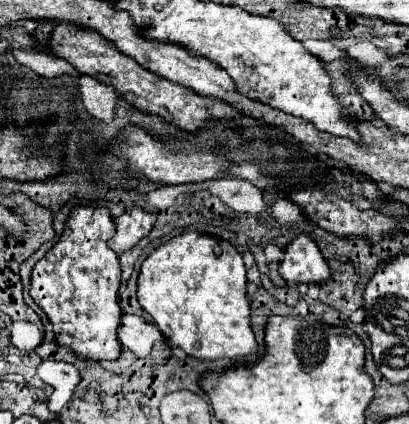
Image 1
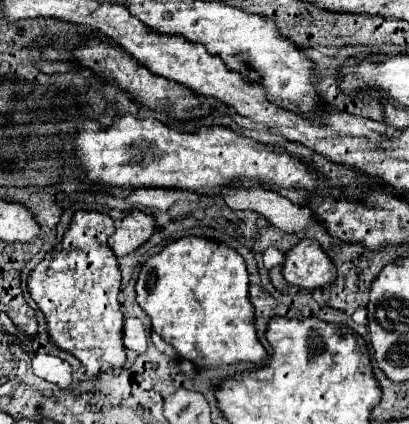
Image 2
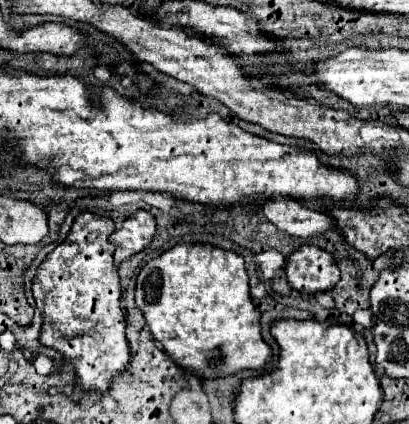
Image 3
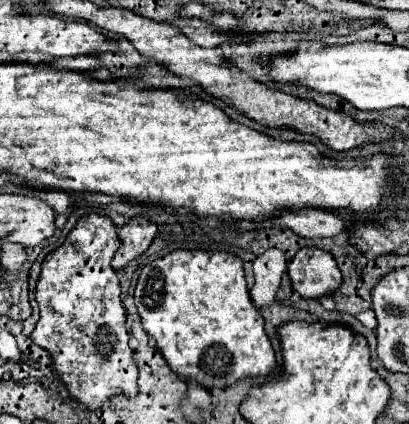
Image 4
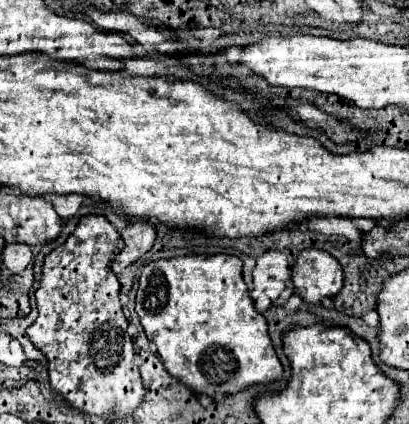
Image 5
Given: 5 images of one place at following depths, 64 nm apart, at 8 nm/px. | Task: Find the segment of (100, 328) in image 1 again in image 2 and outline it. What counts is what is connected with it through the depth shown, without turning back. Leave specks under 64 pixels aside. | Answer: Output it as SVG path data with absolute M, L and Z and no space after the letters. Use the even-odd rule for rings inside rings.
M96 210L76 212L62 242L44 256L28 280L30 296L46 316L50 340L74 354L84 364L86 376L98 376L100 370L126 362L126 348L120 340L124 322L118 302L120 270L114 252L106 244L112 232L114 220L108 214Z

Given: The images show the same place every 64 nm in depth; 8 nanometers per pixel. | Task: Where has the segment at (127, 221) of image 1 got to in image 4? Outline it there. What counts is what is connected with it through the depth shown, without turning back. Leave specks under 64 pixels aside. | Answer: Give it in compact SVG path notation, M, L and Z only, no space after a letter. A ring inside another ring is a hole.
M136 216L128 224L124 224L118 230L120 248L116 250L116 254L112 258L112 268L120 270L126 262L144 254L148 250L150 242L154 240L154 236L156 236L156 224L144 216Z

